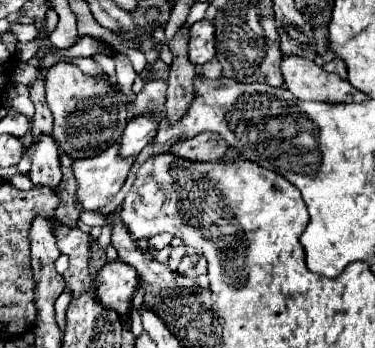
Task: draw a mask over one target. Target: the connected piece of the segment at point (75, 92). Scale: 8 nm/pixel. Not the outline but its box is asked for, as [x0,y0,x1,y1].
[45,61,129,159]

